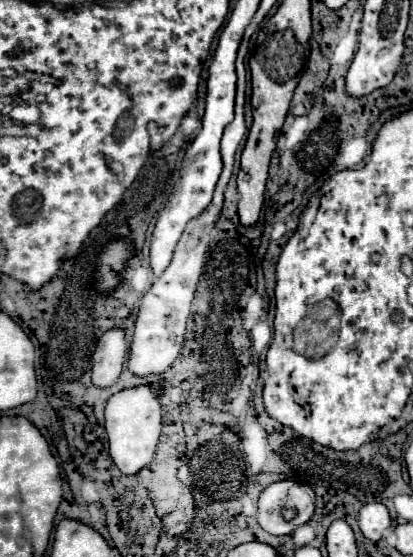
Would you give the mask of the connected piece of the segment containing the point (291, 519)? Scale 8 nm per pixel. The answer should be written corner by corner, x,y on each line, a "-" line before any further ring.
281,480
267,486
259,496
259,526
273,534
285,536
305,524
315,510
315,492
295,480

